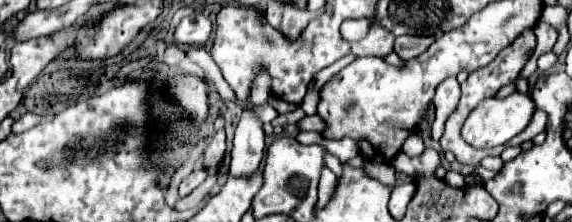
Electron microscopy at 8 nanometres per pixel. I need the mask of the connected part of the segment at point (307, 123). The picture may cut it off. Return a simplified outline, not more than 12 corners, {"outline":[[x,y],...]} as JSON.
{"outline":[[317,114],[297,122],[297,130],[321,132],[323,122]]}

